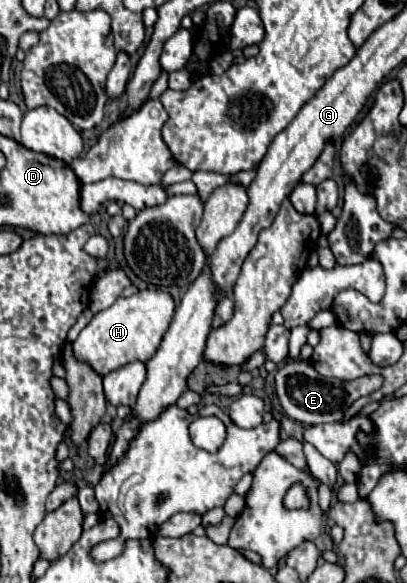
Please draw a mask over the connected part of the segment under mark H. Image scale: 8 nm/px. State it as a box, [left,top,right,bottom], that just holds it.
[72,289,174,375]

